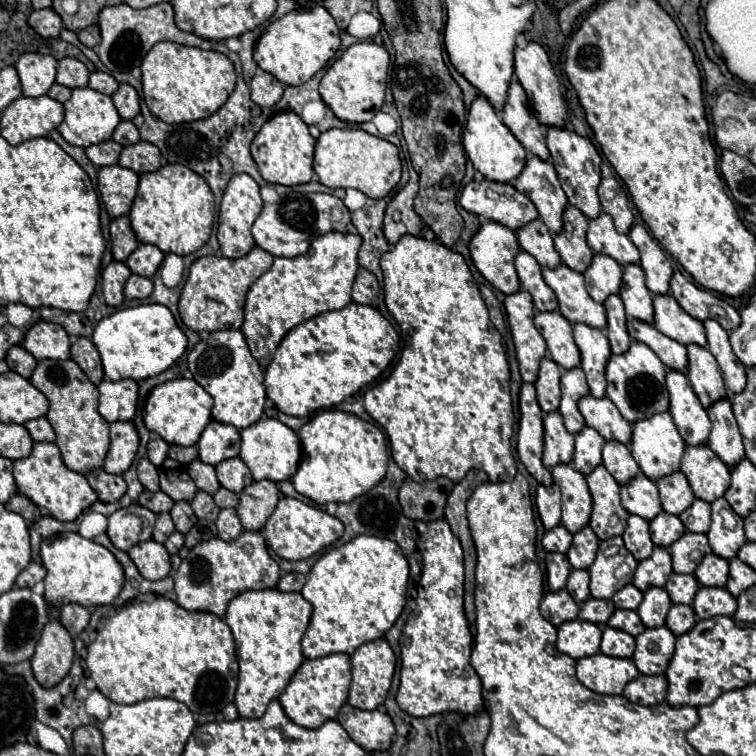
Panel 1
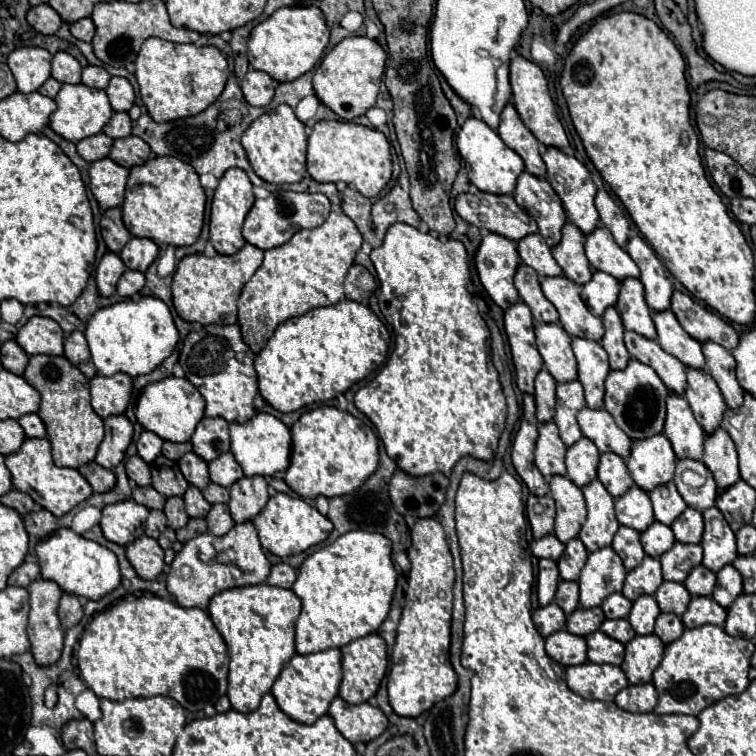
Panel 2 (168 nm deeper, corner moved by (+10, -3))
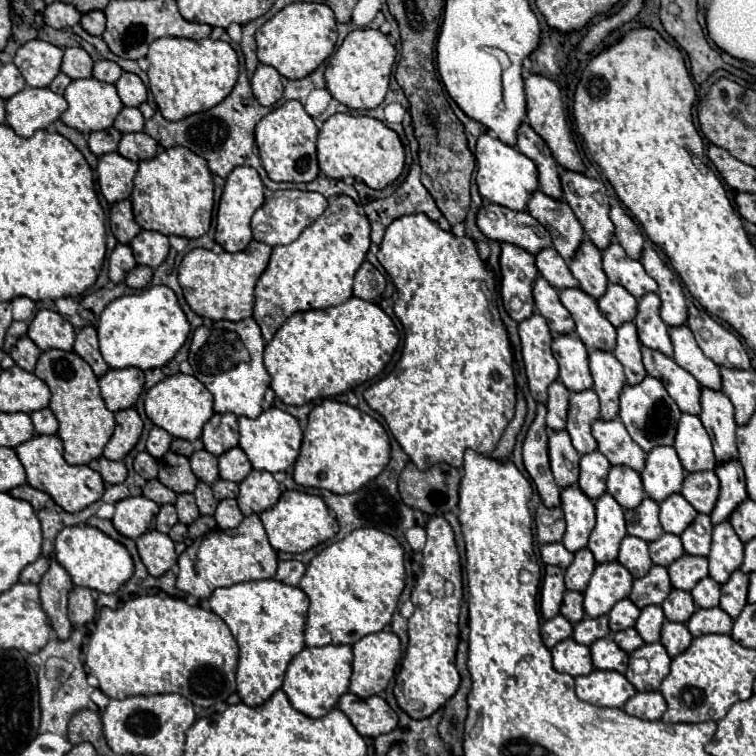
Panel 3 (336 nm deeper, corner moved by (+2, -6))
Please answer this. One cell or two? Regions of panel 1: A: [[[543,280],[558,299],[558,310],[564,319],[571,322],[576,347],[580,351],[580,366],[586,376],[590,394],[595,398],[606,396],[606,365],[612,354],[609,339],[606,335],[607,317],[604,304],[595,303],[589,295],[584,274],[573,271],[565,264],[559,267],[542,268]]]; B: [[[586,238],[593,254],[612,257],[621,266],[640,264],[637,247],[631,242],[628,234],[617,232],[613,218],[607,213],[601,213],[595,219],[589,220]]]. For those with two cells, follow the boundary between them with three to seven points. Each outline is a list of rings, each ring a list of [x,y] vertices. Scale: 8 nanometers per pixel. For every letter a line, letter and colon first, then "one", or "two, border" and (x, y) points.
A: two, border (572, 324), (580, 322), (604, 331)
B: one

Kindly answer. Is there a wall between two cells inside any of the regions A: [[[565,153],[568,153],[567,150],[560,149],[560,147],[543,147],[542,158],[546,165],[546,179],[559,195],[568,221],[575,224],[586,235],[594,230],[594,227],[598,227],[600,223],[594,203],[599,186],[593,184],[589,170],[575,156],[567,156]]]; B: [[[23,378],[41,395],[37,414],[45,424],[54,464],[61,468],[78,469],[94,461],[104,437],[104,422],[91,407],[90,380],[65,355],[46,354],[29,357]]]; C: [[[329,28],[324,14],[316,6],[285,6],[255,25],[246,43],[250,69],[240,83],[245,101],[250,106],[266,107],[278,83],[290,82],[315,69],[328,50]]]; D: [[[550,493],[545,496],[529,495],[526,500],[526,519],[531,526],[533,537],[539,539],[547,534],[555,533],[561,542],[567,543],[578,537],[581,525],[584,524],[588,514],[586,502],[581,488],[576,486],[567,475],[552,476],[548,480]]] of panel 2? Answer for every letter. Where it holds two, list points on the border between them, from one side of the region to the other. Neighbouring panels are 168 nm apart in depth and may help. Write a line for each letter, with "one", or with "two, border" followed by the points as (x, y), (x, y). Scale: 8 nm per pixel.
A: one
B: one
C: two, border (250, 69), (264, 71), (277, 83)
D: two, border (550, 493), (549, 495), (555, 507), (554, 532)

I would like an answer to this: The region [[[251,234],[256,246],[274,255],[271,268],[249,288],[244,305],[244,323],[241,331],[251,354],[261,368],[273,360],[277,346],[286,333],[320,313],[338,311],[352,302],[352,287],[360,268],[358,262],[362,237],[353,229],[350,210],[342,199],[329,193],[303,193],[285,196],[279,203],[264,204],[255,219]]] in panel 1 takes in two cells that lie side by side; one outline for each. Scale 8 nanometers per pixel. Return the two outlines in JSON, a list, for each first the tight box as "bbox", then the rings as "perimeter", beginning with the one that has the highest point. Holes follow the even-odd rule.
[{"bbox":[251,193,352,257],"perimeter":[[[303,193],[285,196],[279,203],[264,204],[261,214],[255,219],[251,234],[256,246],[274,257],[297,257],[309,250],[311,241],[329,231],[352,230],[350,210],[342,199],[329,193]]]},{"bbox":[241,229,362,368],"perimeter":[[[354,229],[347,233],[342,231],[323,233],[311,241],[309,250],[303,255],[291,258],[274,257],[271,268],[251,285],[244,305],[244,323],[241,331],[251,354],[257,359],[261,368],[267,368],[271,363],[277,346],[293,327],[320,313],[343,309],[352,302],[352,287],[360,268],[358,254],[362,241],[361,235]]]}]

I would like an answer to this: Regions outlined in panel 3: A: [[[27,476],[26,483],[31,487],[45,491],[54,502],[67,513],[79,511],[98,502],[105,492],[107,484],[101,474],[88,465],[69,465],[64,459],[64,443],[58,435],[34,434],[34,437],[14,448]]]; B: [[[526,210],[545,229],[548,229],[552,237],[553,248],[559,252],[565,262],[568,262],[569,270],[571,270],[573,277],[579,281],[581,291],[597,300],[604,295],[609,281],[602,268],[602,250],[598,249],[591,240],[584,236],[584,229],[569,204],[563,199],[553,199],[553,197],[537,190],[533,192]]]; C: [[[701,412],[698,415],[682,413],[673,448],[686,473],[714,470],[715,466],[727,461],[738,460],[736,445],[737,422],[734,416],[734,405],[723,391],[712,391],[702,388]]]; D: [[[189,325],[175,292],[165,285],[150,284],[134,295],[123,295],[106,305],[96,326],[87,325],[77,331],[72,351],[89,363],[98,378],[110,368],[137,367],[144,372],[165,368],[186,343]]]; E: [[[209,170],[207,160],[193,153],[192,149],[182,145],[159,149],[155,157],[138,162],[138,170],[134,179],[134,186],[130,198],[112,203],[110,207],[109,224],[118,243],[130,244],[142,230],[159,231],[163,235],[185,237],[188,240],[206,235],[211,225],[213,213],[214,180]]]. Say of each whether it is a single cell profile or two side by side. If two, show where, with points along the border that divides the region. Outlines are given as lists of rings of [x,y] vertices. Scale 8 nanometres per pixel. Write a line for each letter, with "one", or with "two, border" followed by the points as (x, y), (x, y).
A: one
B: two, border (585, 237), (576, 250), (570, 262)
C: two, border (698, 415), (700, 423), (710, 439), (714, 459), (718, 463)
D: two, border (96, 326), (98, 349), (102, 358), (110, 367)
E: two, border (130, 198), (134, 220), (142, 229)

